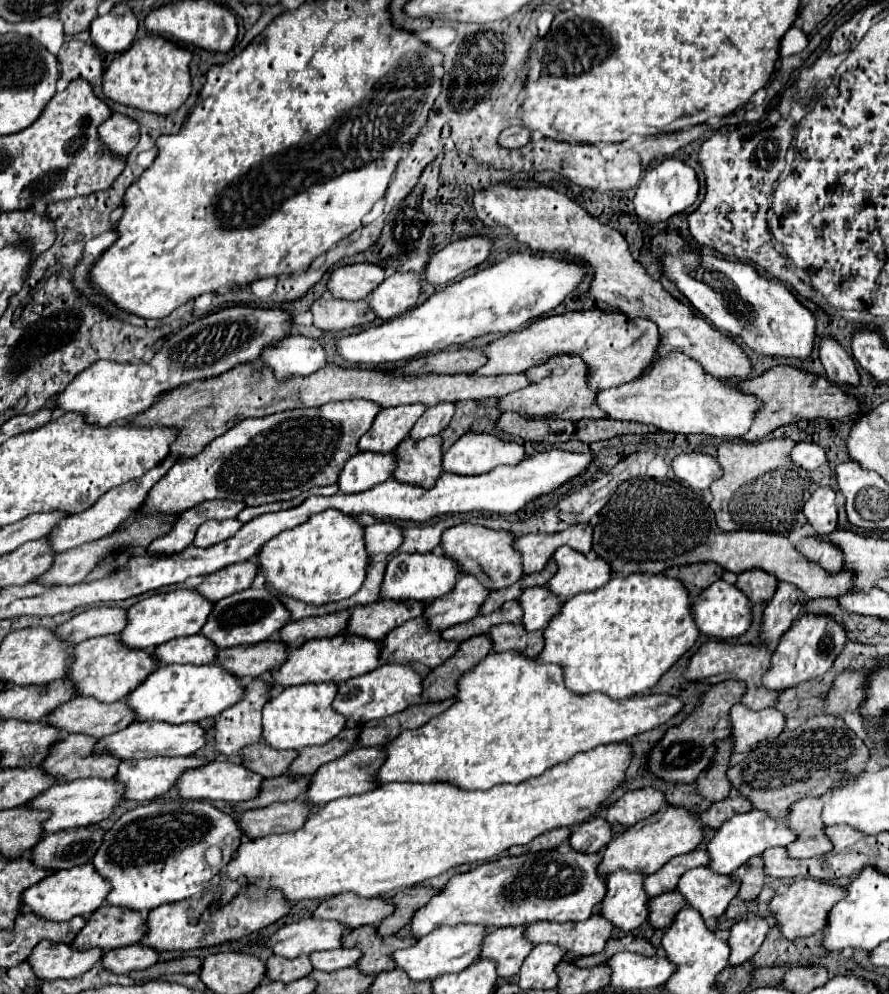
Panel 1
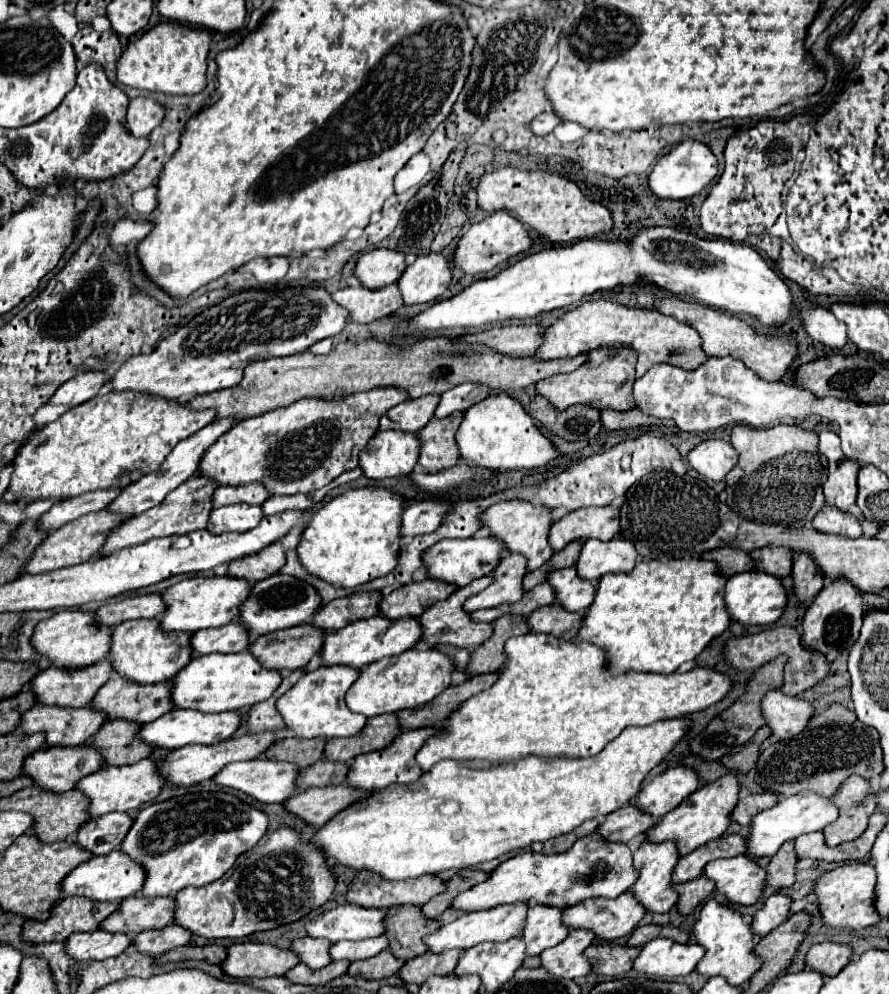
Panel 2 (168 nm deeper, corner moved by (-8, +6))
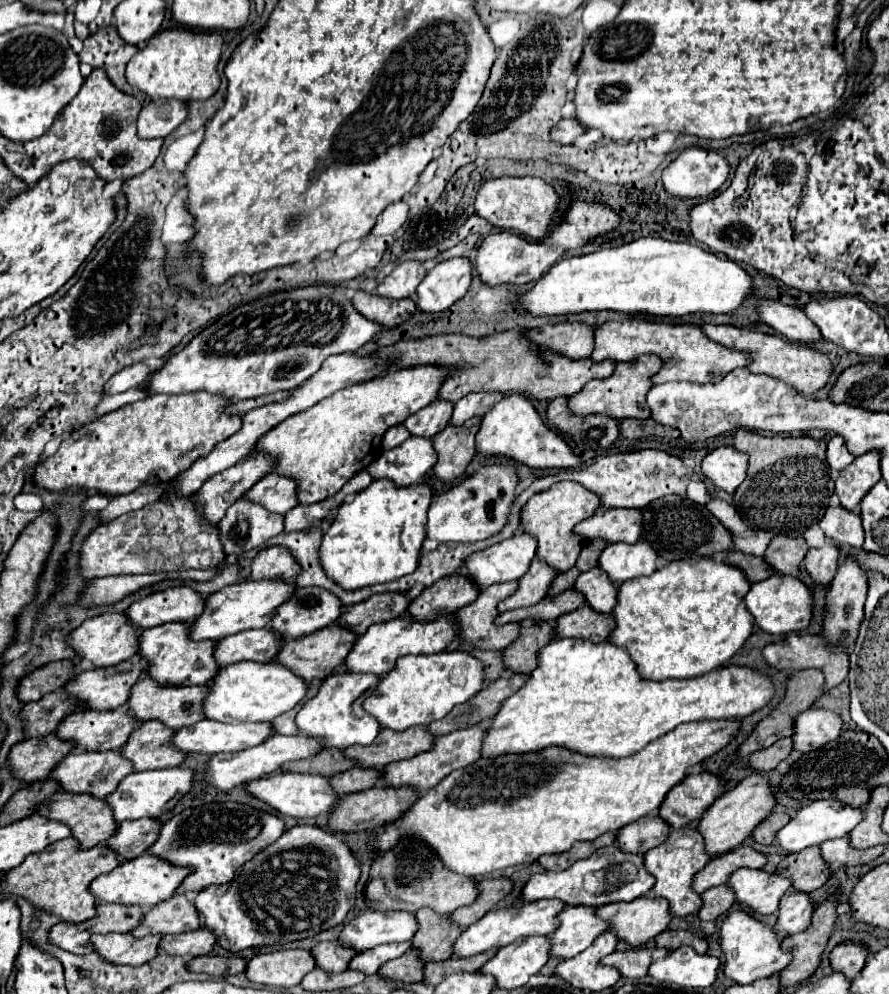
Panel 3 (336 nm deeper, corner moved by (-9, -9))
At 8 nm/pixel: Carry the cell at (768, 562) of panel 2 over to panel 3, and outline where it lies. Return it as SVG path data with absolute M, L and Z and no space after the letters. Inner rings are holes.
M774 536L764 560L770 564L772 570L780 574L792 574L796 576L800 572L800 564L808 552L808 546L804 538L790 538L790 536Z

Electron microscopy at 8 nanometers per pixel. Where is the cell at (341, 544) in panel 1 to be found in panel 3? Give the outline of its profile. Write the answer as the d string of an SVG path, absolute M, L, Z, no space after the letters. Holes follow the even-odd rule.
M374 480L370 488L344 502L320 544L320 566L326 576L334 584L354 592L364 586L394 582L412 574L424 540L430 498L432 492L428 484L396 488L394 482Z

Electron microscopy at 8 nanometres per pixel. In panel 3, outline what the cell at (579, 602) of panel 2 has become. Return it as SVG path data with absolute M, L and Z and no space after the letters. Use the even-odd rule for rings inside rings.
M592 568L582 572L574 584L574 590L584 596L584 604L588 604L594 612L610 614L616 600L616 588L606 580L606 574L600 568Z

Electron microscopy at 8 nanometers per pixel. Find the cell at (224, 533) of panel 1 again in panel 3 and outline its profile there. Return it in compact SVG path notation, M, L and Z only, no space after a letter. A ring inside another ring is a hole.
M244 498L234 502L226 516L218 522L218 538L228 556L240 556L252 548L260 548L268 538L282 530L280 514L266 512L262 506L250 504Z

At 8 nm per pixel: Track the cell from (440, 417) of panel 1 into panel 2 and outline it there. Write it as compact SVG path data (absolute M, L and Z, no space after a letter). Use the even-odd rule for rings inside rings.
M471 381L461 383L461 385L457 385L457 387L453 387L441 395L441 403L435 411L435 417L443 419L443 417L449 417L451 413L463 413L471 405L483 401L489 393L491 393L489 387L485 393L485 385L481 385L481 383L471 383Z

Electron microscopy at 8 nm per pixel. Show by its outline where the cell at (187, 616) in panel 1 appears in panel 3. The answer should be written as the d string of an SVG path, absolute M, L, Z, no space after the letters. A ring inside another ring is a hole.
M244 580L240 584L226 586L214 594L208 594L204 600L204 612L190 624L188 638L200 640L220 640L250 628L266 628L270 616L274 616L274 608L294 592L294 584L290 582L272 582L272 580Z

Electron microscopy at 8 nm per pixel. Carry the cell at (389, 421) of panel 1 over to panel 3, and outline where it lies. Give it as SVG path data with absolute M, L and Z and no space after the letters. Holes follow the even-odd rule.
M436 400L428 404L426 408L418 410L414 416L410 416L404 426L412 436L420 438L432 438L440 430L444 430L450 422L452 416L452 402L446 400Z

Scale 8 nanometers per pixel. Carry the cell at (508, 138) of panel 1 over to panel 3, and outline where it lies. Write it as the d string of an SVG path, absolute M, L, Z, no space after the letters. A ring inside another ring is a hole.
M560 120L552 130L550 130L550 140L558 142L558 144L570 144L576 136L580 136L584 132L584 128L574 120Z

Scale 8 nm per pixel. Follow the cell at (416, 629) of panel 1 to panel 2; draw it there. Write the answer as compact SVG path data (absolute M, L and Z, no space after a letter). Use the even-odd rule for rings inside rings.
M485 575L485 577L477 579L477 581L471 581L469 585L461 587L461 589L457 589L457 593L453 593L449 599L439 601L439 603L435 603L433 607L429 607L429 609L419 617L421 627L423 627L423 641L427 641L431 647L435 647L435 645L439 645L439 643L449 643L449 645L467 647L467 649L469 649L469 647L475 649L477 645L485 643L485 641L493 635L493 623L473 623L473 621L471 621L471 615L463 611L463 603L465 603L467 597L477 595L479 591L483 591L491 581L493 581L493 577L491 577L491 575Z

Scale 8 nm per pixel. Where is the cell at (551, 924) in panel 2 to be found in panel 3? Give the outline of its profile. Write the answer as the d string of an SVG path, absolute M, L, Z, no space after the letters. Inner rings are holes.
M572 906L558 914L560 926L550 934L550 956L572 958L586 950L596 936L608 930L608 924L594 916L594 908Z

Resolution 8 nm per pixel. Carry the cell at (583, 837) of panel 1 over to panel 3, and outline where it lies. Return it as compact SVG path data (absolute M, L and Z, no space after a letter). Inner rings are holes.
M644 816L618 830L616 842L620 850L630 854L646 854L650 848L662 844L670 834L670 826L660 816Z

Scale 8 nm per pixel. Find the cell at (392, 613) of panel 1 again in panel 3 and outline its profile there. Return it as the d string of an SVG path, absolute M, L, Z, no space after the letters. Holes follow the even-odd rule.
M446 576L424 588L420 596L416 596L410 606L408 614L420 622L432 622L442 616L452 616L458 608L474 602L478 596L478 588L470 588L462 576Z

